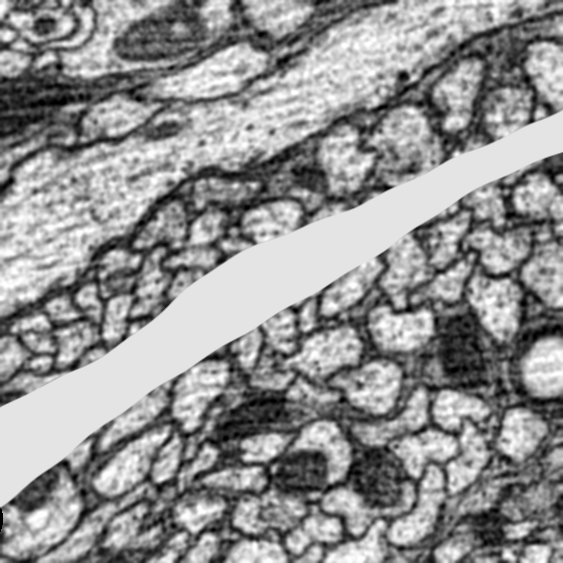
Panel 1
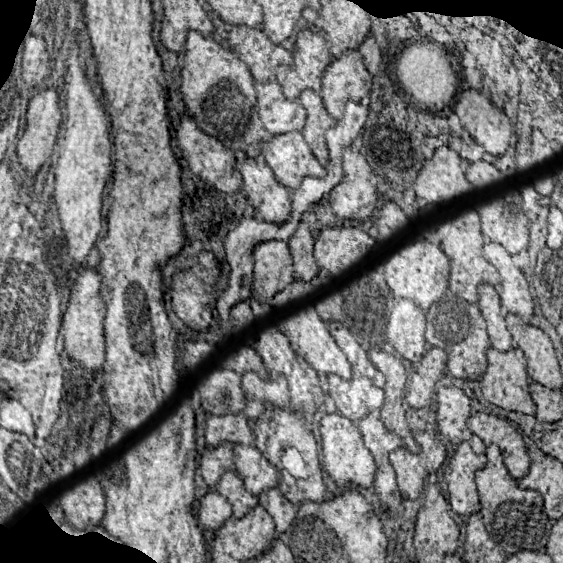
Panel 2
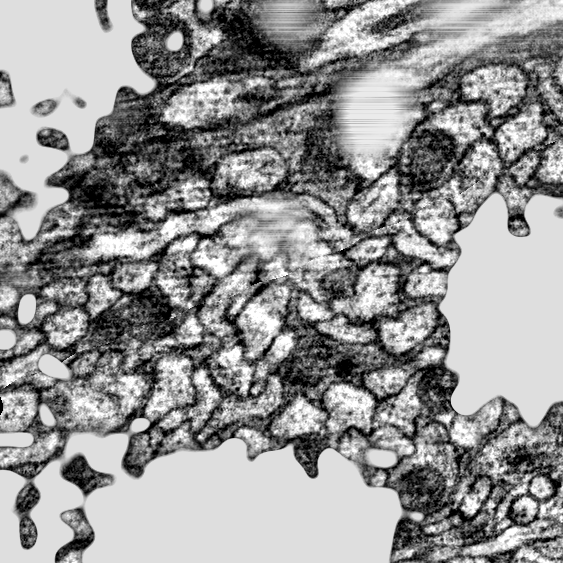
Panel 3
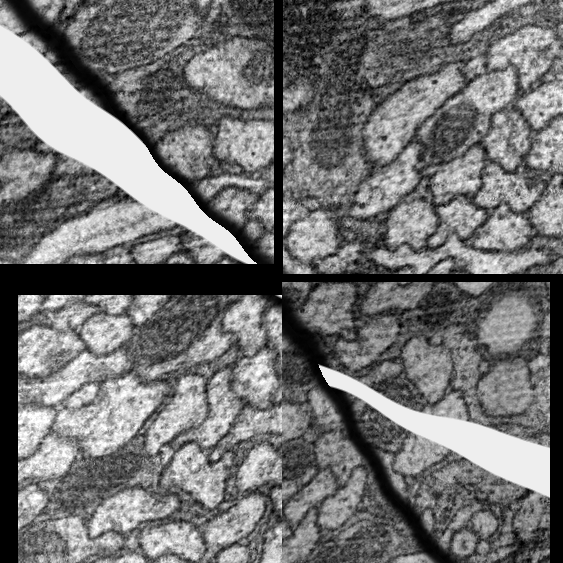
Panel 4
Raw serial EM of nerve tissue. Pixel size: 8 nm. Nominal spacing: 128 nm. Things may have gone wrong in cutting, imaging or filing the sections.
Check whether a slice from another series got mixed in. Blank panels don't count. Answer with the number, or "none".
none

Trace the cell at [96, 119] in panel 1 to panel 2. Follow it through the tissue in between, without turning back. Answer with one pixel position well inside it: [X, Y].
[84, 342]

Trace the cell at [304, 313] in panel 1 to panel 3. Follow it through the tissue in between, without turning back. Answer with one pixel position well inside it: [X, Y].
[372, 249]

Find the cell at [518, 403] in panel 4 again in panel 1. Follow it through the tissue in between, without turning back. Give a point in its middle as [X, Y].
[522, 433]

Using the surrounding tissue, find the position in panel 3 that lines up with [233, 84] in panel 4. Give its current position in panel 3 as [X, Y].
[233, 111]

